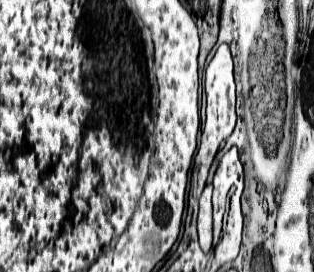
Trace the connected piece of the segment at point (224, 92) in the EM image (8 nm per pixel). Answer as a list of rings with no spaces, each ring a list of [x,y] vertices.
[[[220,45],[216,55],[212,57],[212,61],[206,67],[204,73],[204,95],[206,95],[206,121],[204,121],[204,129],[200,135],[200,145],[198,145],[198,153],[194,157],[194,167],[192,167],[192,187],[196,187],[198,191],[204,189],[206,179],[208,179],[208,171],[210,165],[218,153],[220,143],[234,131],[236,125],[236,95],[234,95],[234,75],[232,75],[232,55],[230,55],[230,47],[228,45]]]

